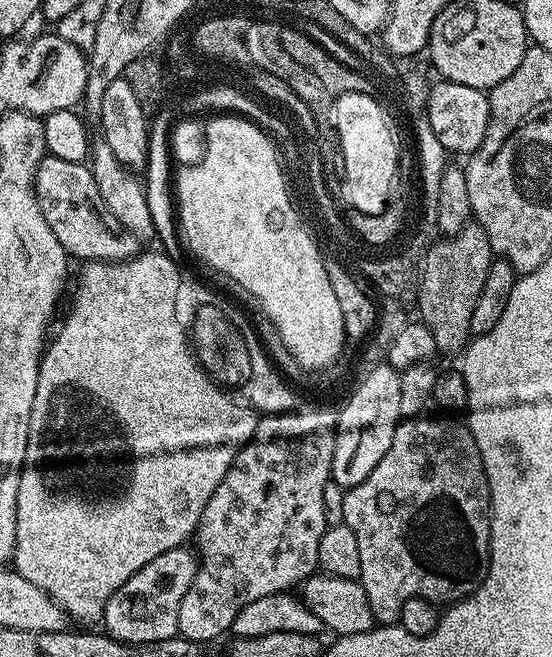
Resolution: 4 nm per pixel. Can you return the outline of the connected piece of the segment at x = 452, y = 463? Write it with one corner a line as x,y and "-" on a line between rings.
421,414
415,419
401,419
400,425
394,430
394,442
390,442
390,450
382,454
382,462
370,470
366,482
358,482
358,486
347,489
342,502
343,524
354,530
354,539
358,542
358,554
362,561
360,571
360,585
366,590
366,598
370,598
370,610
374,614
376,624
392,626
399,621
402,606
410,598
426,598
431,604
437,606
451,606
458,600
464,599
486,578
490,566
492,553
492,495
488,489
488,479
484,473
482,454
474,442
474,434
467,423
456,420
443,420
440,416

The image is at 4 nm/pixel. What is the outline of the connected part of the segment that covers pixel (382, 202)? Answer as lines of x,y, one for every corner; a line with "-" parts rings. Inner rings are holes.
352,92
343,100
331,101
330,115
337,119
342,130
344,149
338,152
344,160
344,196
347,207
360,210
364,215
379,217
392,199
392,187
396,184
396,171
400,168
400,152
396,149
396,136
388,125
383,103
363,100

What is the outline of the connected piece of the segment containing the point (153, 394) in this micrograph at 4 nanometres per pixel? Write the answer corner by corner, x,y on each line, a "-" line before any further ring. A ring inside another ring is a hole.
163,250
157,252
141,251
135,256
131,256
129,260
90,260
83,265
84,268
80,272
80,277
76,280
76,297
72,300
72,309
68,312
68,317
64,320
64,325
60,328
60,333
56,337
51,337
50,343
47,345
46,351
40,357
40,369
38,370
38,386
34,390
34,410
30,410
30,438
26,442
26,462
22,470
22,478
18,482
18,506
16,507
16,545
12,551
11,563
14,565
16,572
22,574
22,578
26,578
26,582
34,582
34,586
38,586
42,590
46,590
46,594
50,594
50,598
54,598
54,602
58,602
58,606
62,606
62,610
68,613
73,621
81,620
81,625
92,626
95,622
103,621
104,607
110,598
110,594
114,594
114,590
118,590
118,586
122,586
122,582
126,582
126,578
130,578
138,570
142,570
142,566
146,566
146,562
158,558
158,554
166,554
166,550
174,550
181,547
185,543
184,540
193,535
197,526
200,525
202,518
202,510
206,510
206,502
210,502
210,498
214,494
214,490
218,490
218,482
222,482
222,478
226,478
226,474
232,469
236,463
236,455
243,450
245,444
252,439
252,435
256,432
257,413
249,407
247,403
241,402
239,399
231,400
222,389
221,386
203,367
196,357
193,345
190,343
189,333
186,331
185,325
180,322
179,314
175,306
176,295
176,271
181,268
173,257
169,256

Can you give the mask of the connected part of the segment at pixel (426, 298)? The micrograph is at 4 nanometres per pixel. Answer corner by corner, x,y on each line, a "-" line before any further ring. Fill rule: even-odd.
469,222
458,234
440,241
422,256
420,270
420,295
418,297
419,319
434,334
437,353
463,353
472,331
470,317
474,315
474,306
478,303
478,294
482,294
482,282
494,259
494,253
488,235
475,222

